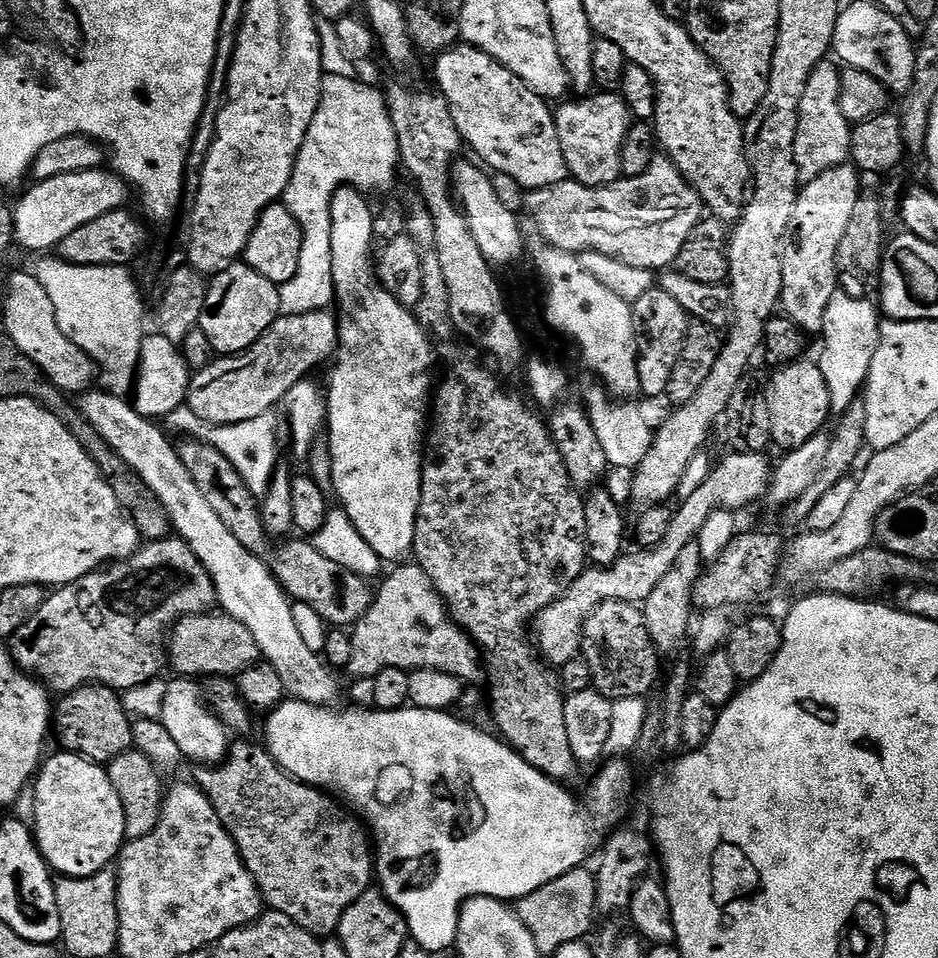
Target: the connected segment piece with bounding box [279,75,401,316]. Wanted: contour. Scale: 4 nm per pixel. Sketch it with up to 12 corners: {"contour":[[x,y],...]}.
{"contour":[[325,75],[282,202],[302,255],[285,316],[333,307],[336,191],[390,187],[398,134],[381,89]]}

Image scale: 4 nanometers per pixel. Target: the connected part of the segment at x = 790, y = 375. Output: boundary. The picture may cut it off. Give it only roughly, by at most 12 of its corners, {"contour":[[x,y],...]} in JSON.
{"contour":[[815,359],[783,365],[766,393],[772,444],[802,446],[833,415]]}

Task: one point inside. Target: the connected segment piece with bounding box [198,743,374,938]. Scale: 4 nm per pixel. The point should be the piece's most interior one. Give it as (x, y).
(311, 858)

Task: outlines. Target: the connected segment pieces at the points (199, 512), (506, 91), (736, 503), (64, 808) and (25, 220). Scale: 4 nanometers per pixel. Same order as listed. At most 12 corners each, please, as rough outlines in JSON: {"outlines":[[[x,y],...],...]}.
{"outlines":[[[107,390],[80,413],[160,499],[295,699],[335,705],[337,673],[293,601],[226,530],[165,429]],[[458,44],[440,95],[475,159],[524,190],[569,179],[554,108]],[[729,451],[673,511],[658,546],[585,567],[536,616],[549,665],[581,655],[584,623],[654,594],[708,515],[767,497],[773,461]],[[49,755],[34,777],[36,845],[92,876],[126,843],[101,765]],[[108,170],[62,174],[14,204],[37,254],[129,203]]]}

